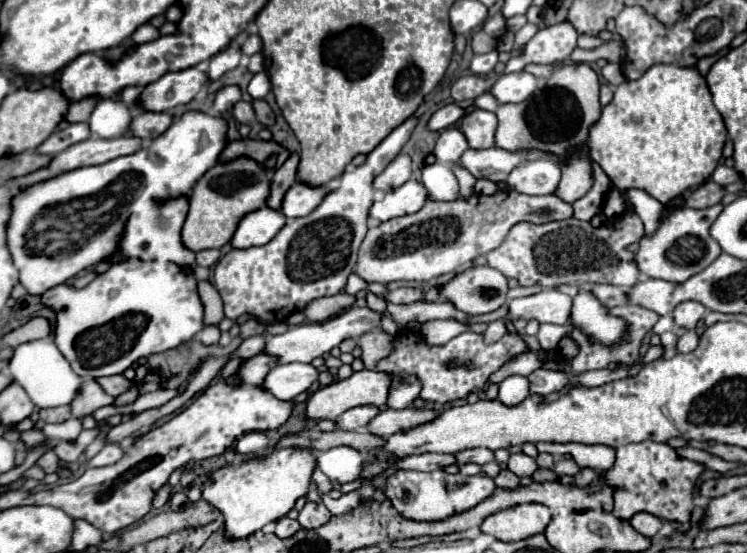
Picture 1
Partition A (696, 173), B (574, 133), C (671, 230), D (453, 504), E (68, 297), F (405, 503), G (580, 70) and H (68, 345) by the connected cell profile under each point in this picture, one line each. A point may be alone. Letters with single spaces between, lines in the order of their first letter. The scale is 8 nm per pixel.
A
B G
C
D F
E H

